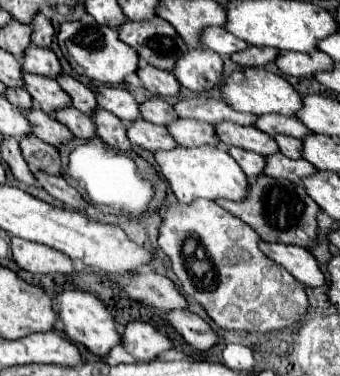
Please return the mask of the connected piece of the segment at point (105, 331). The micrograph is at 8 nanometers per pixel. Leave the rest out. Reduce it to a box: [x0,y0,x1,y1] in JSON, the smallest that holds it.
[55,290,119,356]

